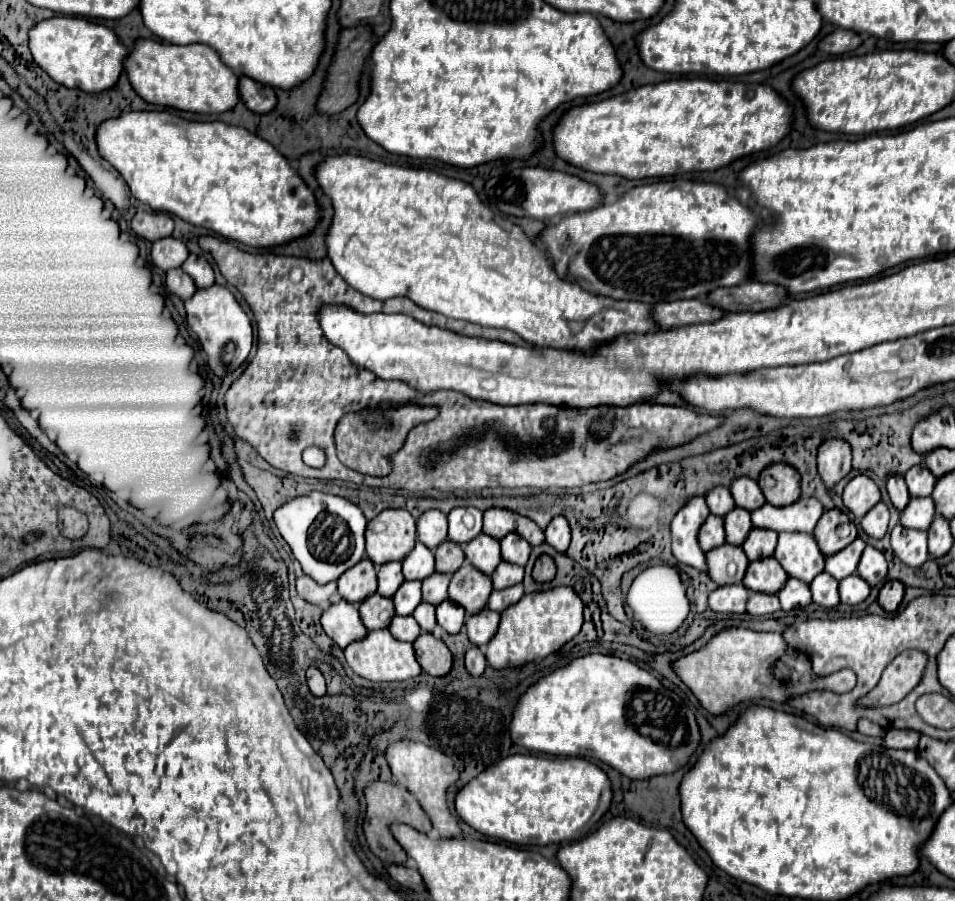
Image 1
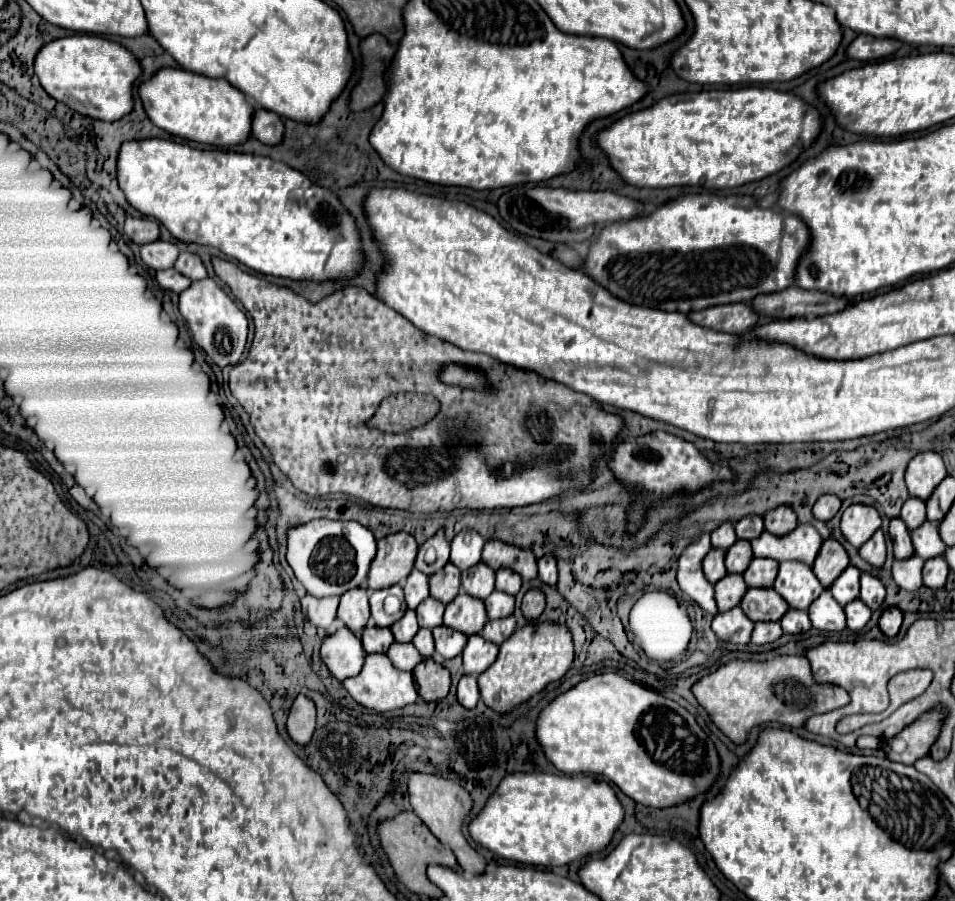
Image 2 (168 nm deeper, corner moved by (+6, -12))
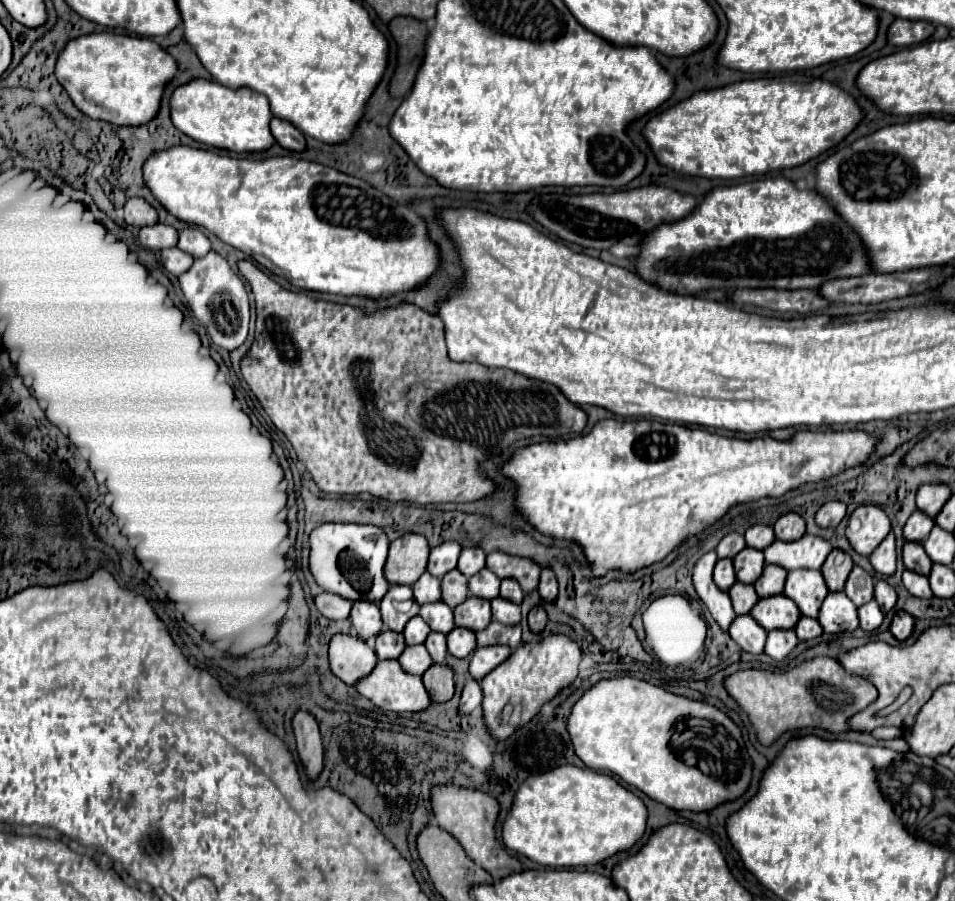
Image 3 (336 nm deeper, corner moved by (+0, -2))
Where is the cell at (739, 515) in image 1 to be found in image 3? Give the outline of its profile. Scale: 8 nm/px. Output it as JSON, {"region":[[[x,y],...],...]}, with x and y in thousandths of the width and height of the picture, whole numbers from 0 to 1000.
{"region":[[[780,607],[778,612],[774,612],[768,620],[770,627],[770,636],[772,636],[772,645],[778,647],[788,647],[795,640],[795,634],[799,634],[801,620],[799,620],[799,612],[788,609],[788,607]]]}

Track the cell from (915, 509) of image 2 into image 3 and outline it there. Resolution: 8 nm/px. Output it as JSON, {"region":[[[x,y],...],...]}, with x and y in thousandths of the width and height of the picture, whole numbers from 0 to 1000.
{"region":[[[960,565],[950,576],[950,580],[946,585],[946,594],[948,594],[950,600],[966,600],[973,594],[973,589],[975,589],[977,583],[979,583],[979,578],[971,569],[966,569],[966,567]]]}

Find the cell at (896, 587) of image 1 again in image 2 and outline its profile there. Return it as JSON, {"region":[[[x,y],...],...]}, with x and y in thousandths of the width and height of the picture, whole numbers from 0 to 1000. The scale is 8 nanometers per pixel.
{"region":[[[931,674],[931,676],[925,678],[925,683],[920,687],[920,698],[929,707],[937,707],[943,698],[943,689],[946,689],[946,680],[939,674]]]}

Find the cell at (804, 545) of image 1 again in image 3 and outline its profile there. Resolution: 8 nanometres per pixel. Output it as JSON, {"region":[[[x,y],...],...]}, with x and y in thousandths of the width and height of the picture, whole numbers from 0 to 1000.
{"region":[[[832,632],[832,634],[824,636],[820,658],[835,669],[835,674],[839,676],[841,683],[855,685],[858,674],[860,674],[862,665],[866,663],[868,654],[864,649],[860,634]]]}

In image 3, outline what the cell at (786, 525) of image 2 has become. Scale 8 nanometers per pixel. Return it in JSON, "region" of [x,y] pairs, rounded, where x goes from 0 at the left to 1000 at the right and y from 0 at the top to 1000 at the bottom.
{"region":[[[822,569],[812,578],[809,587],[812,587],[812,596],[814,598],[832,600],[832,598],[843,594],[843,578],[835,569]]]}

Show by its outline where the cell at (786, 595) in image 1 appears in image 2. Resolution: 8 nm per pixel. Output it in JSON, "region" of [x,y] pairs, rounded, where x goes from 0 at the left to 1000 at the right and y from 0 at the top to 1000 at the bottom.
{"region":[[[826,676],[822,680],[822,685],[818,687],[818,696],[822,703],[828,703],[828,705],[837,705],[837,703],[845,703],[849,698],[849,689],[845,685],[843,678],[837,678],[837,676]]]}

